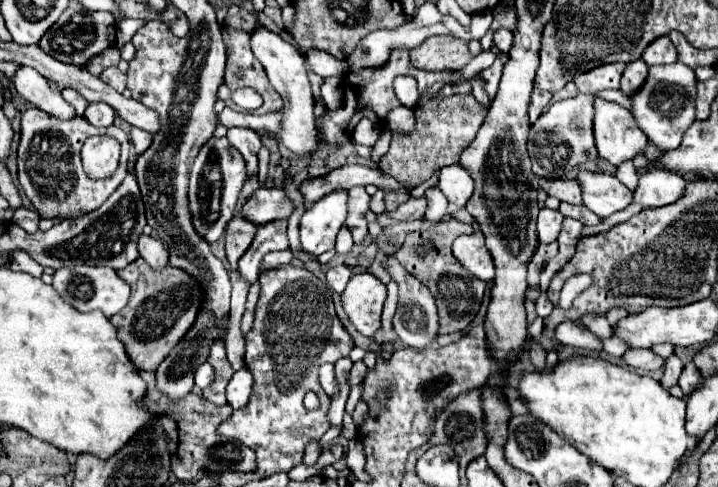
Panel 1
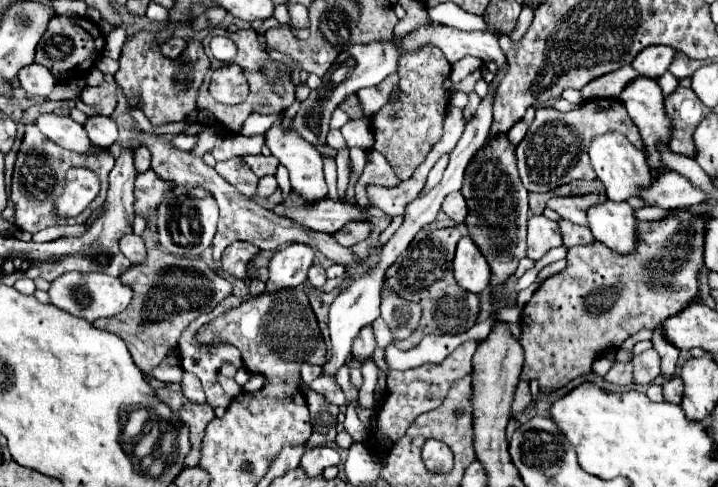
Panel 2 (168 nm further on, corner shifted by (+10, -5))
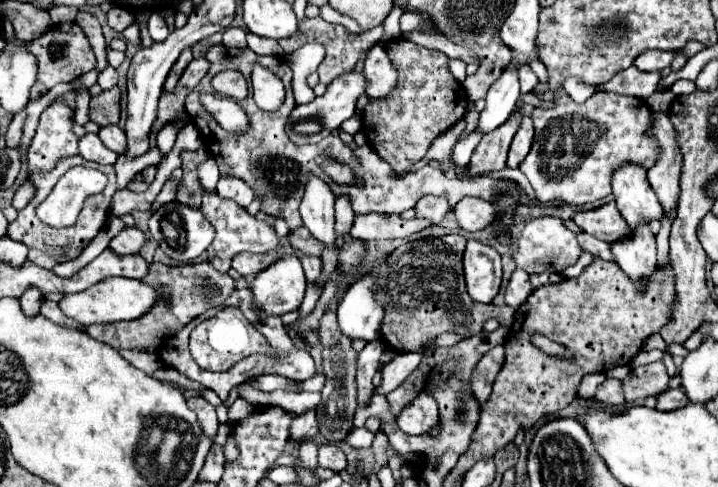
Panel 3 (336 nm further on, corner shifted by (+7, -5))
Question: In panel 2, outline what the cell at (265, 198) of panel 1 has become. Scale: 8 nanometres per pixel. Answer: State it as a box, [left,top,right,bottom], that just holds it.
[274,199,370,235]

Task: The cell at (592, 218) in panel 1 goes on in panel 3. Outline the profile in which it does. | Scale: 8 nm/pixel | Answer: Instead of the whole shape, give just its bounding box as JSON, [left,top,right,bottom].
[577,233,613,261]

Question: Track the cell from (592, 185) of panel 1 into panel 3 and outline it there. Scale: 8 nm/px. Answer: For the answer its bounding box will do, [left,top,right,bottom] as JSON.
[611,225,657,281]

